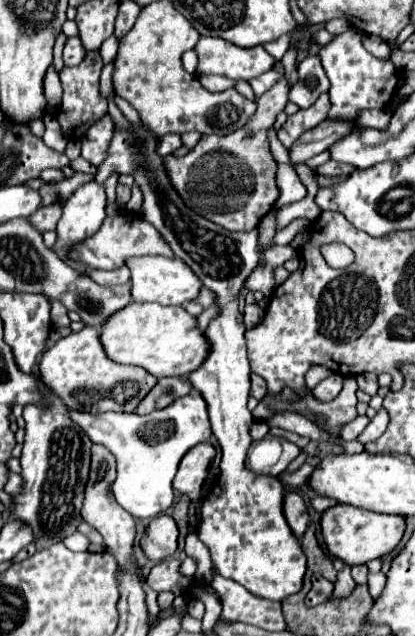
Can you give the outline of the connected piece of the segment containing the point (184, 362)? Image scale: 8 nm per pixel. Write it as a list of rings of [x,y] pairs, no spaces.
[[[128,303],[104,321],[100,329],[100,343],[106,355],[124,365],[140,365],[154,377],[178,377],[198,369],[208,355],[208,341],[196,327],[196,317],[180,305],[164,307],[158,303]]]

